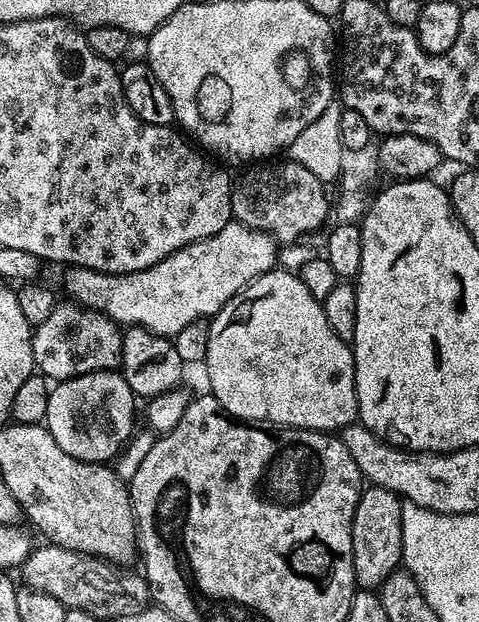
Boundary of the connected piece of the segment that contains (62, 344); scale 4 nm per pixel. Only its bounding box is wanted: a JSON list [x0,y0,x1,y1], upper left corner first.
[31,301,124,380]

